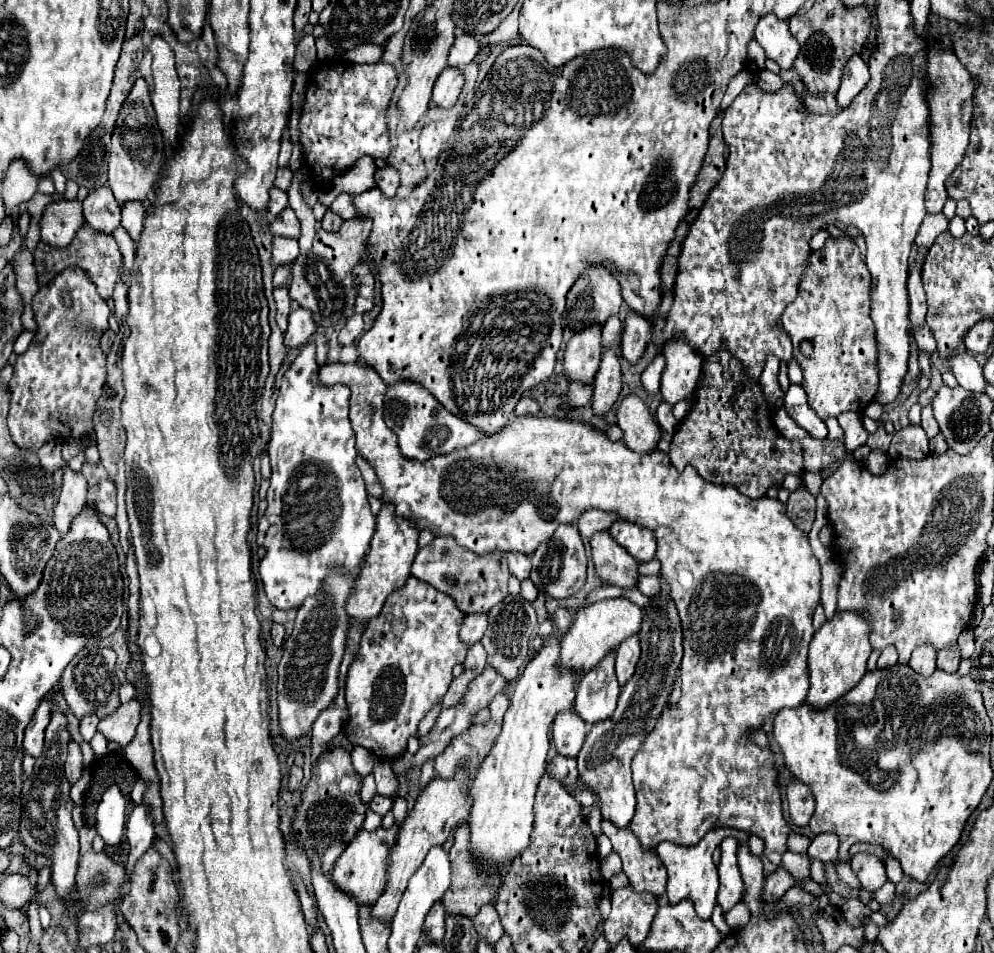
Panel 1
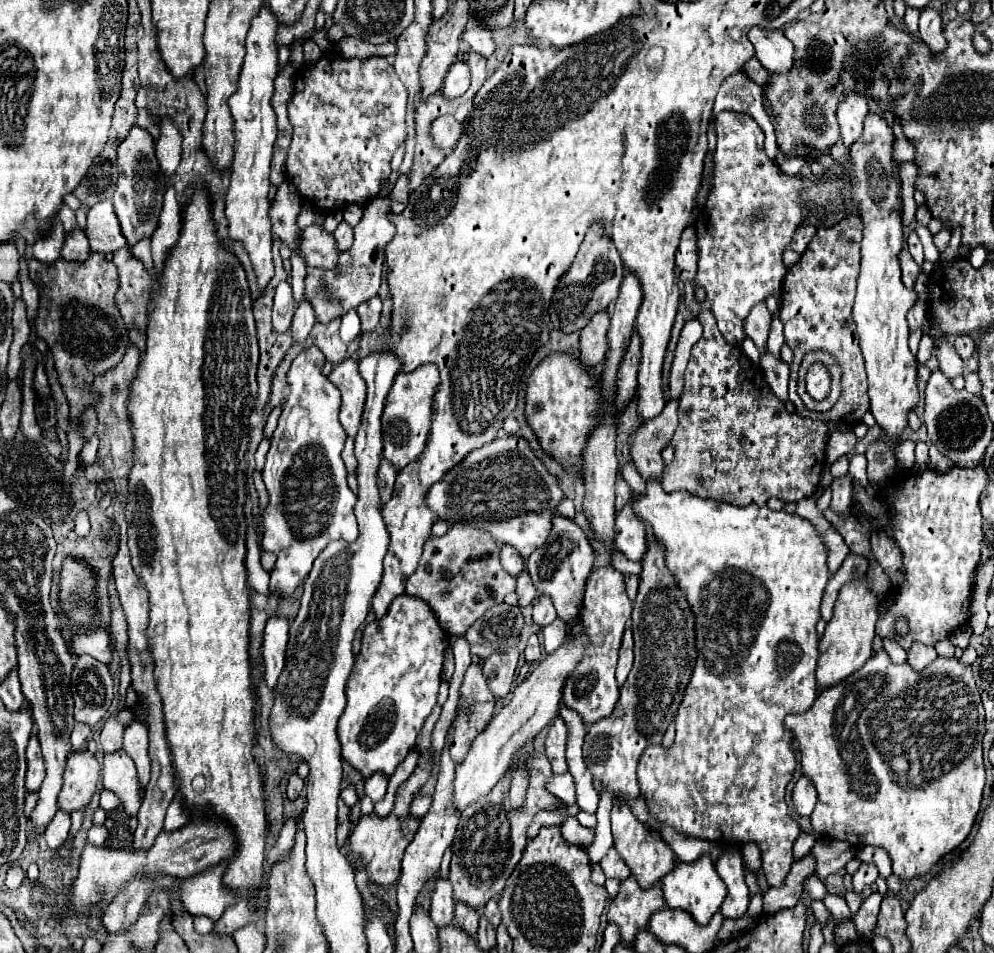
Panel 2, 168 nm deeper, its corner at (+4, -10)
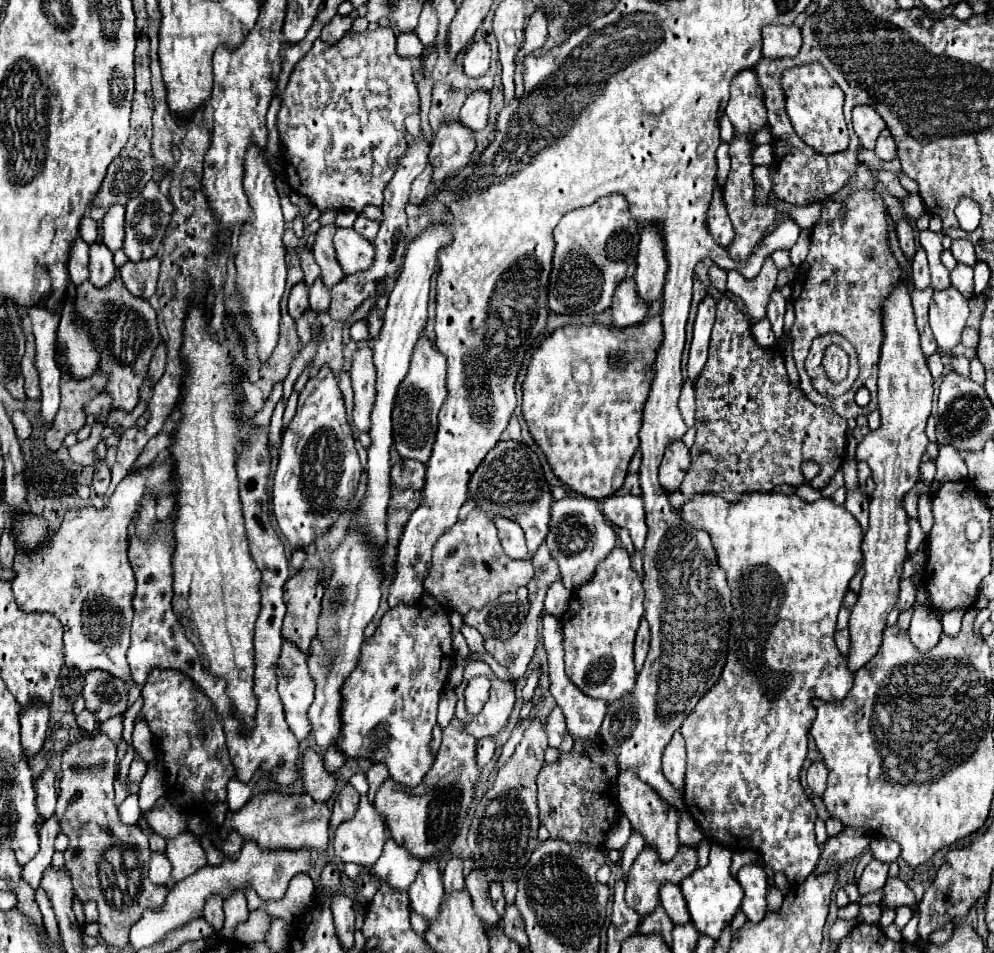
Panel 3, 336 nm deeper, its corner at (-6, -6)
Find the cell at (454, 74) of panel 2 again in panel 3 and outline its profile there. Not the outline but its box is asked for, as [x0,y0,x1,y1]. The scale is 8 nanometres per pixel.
[463,37,491,77]

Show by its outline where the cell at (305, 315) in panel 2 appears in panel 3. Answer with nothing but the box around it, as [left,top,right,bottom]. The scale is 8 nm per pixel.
[309,277,331,313]

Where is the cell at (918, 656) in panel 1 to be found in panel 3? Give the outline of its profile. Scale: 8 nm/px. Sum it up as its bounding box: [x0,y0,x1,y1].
[909,607,941,651]

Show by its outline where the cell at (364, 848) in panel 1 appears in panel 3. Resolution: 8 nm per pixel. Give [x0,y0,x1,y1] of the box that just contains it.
[375,717,481,859]

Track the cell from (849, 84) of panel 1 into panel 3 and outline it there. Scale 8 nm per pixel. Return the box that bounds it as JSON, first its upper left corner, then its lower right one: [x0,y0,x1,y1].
[853,105,885,149]

